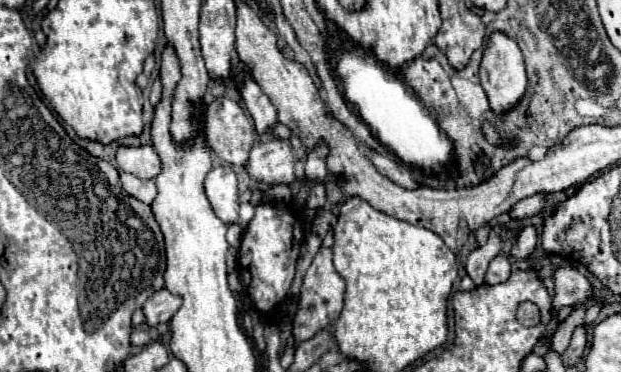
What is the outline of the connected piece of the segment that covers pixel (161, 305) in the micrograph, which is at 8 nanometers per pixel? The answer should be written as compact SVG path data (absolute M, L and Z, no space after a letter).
M168 289L156 291L144 305L144 315L148 319L150 327L156 327L158 323L168 323L172 315L180 309L182 297L172 295Z

